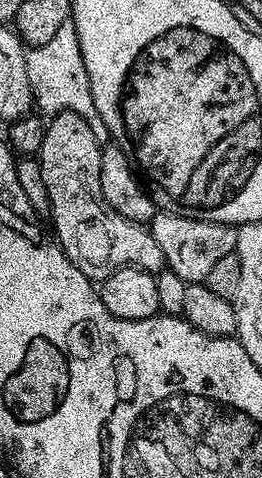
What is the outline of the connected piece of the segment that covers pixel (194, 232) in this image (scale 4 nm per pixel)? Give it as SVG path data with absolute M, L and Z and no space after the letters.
M158 211L149 221L148 228L160 251L164 251L166 268L188 283L205 282L213 265L219 259L224 259L224 255L235 252L238 247L238 230L235 226L212 223L208 219L188 219L184 215Z

